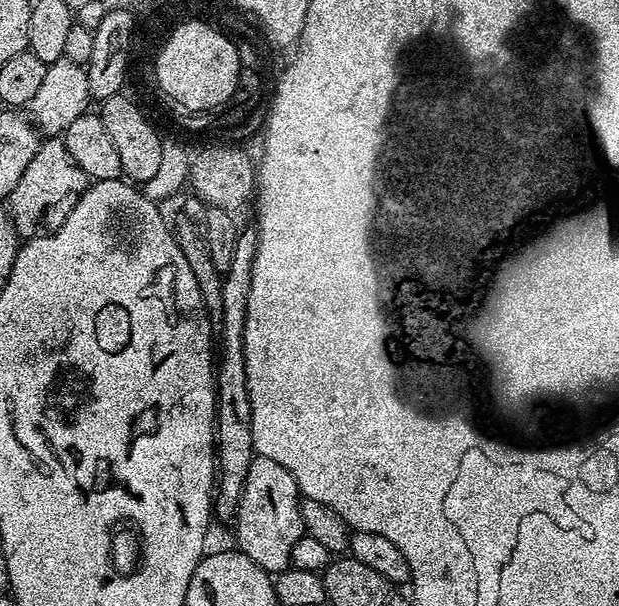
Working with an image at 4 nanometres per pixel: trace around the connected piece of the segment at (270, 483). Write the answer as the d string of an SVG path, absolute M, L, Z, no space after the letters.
M252 457L249 476L245 476L245 488L241 492L239 510L235 513L233 527L238 549L249 560L272 576L278 576L291 566L293 544L305 533L299 507L301 495L299 485L277 464L268 458Z

